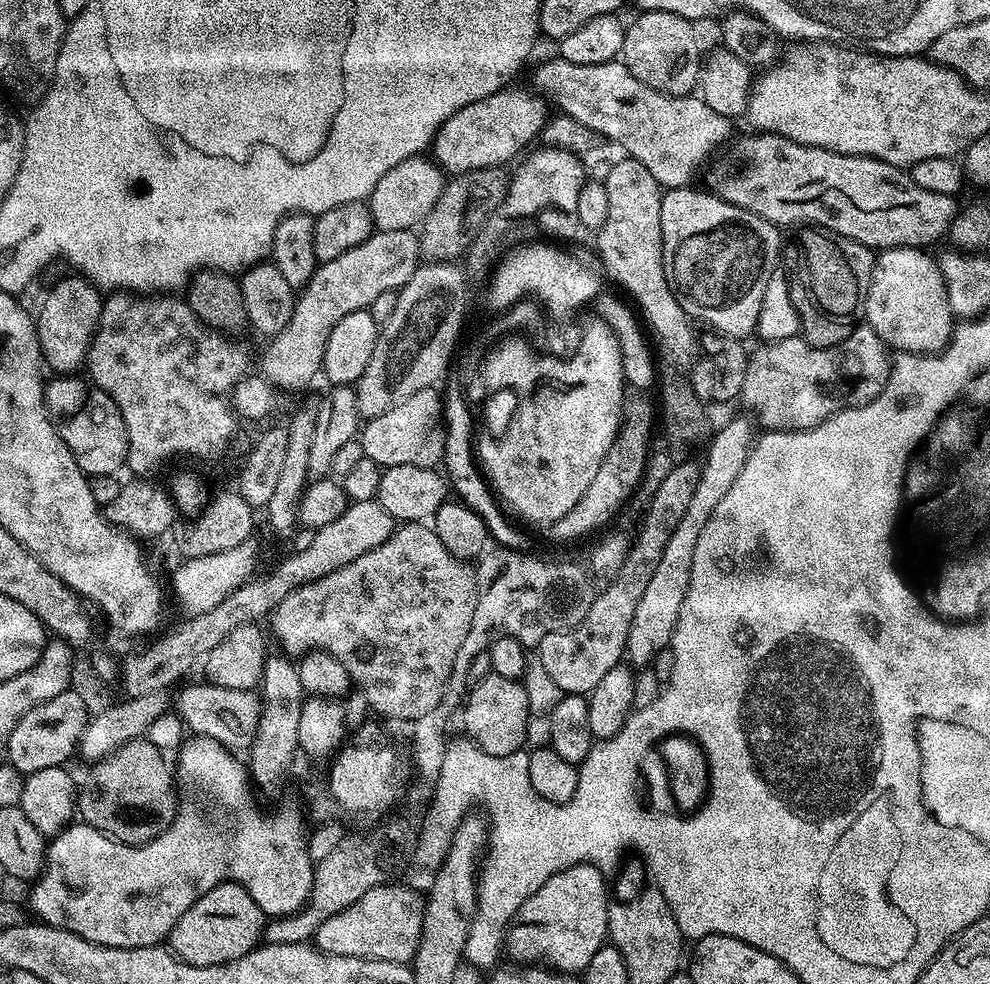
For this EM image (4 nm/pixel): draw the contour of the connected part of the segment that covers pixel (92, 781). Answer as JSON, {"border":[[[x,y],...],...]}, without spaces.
{"border":[[[146,738],[132,740],[114,750],[108,756],[95,761],[85,778],[84,784],[78,788],[78,816],[83,823],[91,828],[97,828],[110,840],[120,844],[145,844],[158,834],[162,834],[174,822],[178,811],[178,788],[174,783],[174,772],[168,769],[165,753],[158,750]]]}

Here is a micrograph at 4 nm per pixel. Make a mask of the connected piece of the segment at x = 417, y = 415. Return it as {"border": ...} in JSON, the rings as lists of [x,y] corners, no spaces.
{"border":[[[435,387],[418,390],[402,402],[393,404],[382,414],[363,425],[358,439],[364,455],[370,457],[381,469],[390,466],[422,466],[436,468],[444,458],[444,404]]]}

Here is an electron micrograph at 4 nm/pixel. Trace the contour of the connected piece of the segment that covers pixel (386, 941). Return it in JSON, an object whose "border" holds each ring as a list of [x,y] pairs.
{"border":[[[404,882],[379,884],[366,890],[358,902],[350,902],[346,910],[334,914],[334,918],[326,918],[318,926],[314,944],[325,954],[408,964],[416,957],[423,921],[424,900],[415,887]]]}

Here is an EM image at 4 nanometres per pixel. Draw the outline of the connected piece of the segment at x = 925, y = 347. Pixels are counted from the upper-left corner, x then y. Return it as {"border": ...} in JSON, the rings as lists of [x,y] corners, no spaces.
{"border":[[[886,248],[876,256],[868,297],[864,299],[863,315],[868,315],[867,327],[872,328],[885,344],[900,354],[939,354],[952,341],[954,317],[946,294],[940,265],[922,248]]]}

